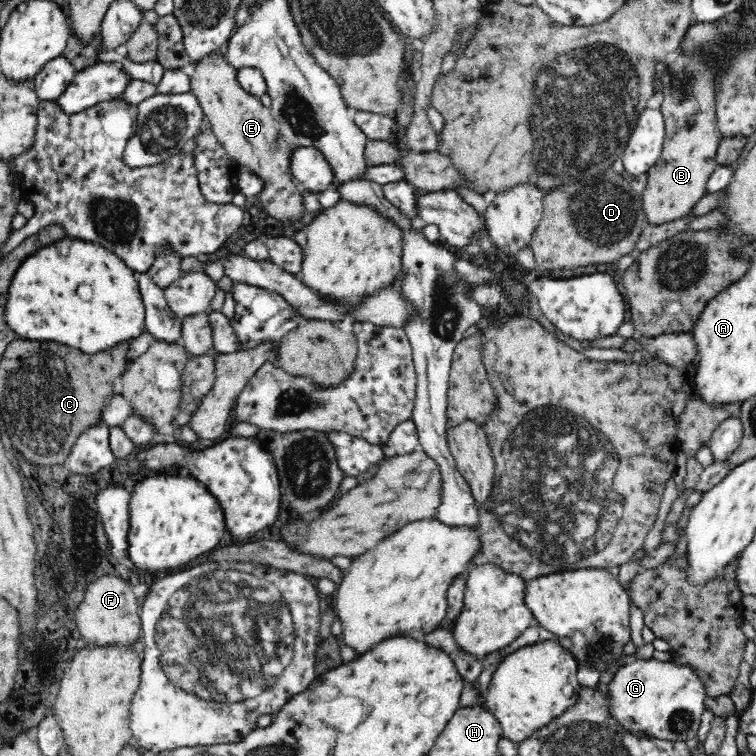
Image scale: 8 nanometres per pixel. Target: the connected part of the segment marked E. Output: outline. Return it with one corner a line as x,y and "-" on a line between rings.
224,49
202,56
202,60
198,60
191,69
190,75
191,91
198,97
208,126
214,131
228,156
266,179
266,188
262,190
262,194
258,194
264,211
280,221
295,221
300,218
305,210
301,195
304,189
291,175
289,156
292,147
282,138
270,107
266,107
259,97
242,88
238,82
238,70
226,59

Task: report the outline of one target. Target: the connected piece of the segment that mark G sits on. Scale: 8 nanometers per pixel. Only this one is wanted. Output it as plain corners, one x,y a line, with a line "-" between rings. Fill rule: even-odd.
654,656
632,660
623,666
608,685
612,715
620,726
644,735
685,741
697,735
702,714
706,687
703,676
690,665
675,660
662,661

